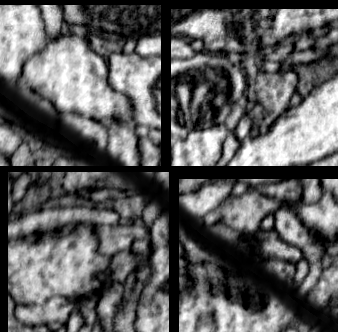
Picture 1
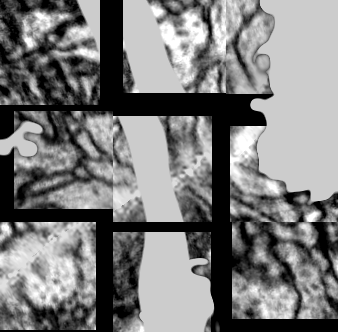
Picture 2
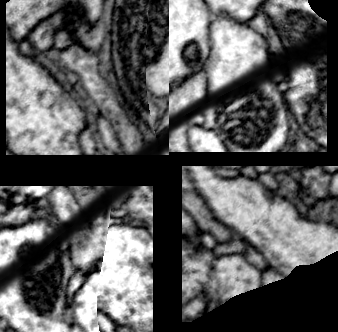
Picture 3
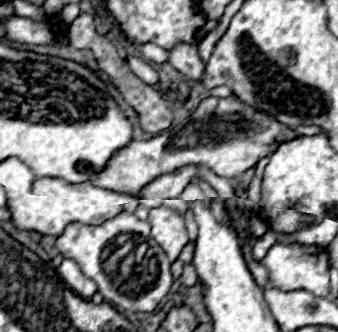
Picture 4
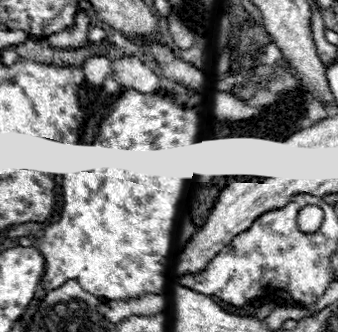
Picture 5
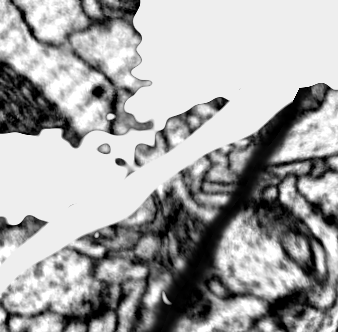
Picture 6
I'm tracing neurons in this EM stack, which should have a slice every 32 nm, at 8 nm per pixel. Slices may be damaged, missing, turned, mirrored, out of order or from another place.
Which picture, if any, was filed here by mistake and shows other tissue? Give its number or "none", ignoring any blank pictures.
5

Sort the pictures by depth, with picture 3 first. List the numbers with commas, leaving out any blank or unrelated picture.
3, 4, 6, 1, 2

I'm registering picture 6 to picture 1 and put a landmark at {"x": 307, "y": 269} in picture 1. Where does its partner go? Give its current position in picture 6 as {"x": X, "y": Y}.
{"x": 323, "y": 249}

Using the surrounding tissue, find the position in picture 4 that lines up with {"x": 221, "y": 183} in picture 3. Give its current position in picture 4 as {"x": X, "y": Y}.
{"x": 203, "y": 231}

